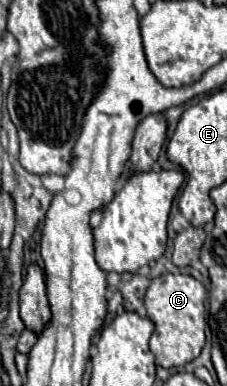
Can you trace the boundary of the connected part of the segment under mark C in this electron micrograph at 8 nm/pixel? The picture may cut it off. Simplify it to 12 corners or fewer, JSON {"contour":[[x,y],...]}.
{"contour":[[165,274],[145,294],[157,366],[205,344],[205,286]]}

